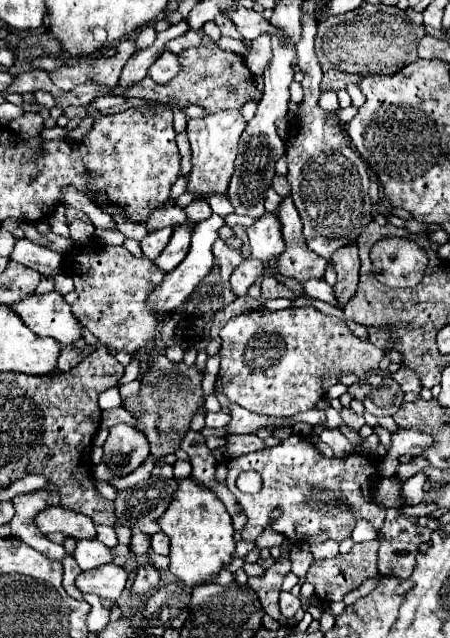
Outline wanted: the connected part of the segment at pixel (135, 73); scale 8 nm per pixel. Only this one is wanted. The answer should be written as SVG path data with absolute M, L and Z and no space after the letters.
M180 21L180 23L176 23L176 25L170 25L166 31L160 31L160 33L156 35L156 41L154 41L150 47L138 49L138 51L128 59L128 63L126 63L126 67L124 67L122 75L120 75L118 85L120 85L120 87L130 87L132 83L144 79L144 77L148 75L150 65L162 55L164 45L166 45L170 39L184 35L188 29L190 29L188 23L186 23L186 21Z

